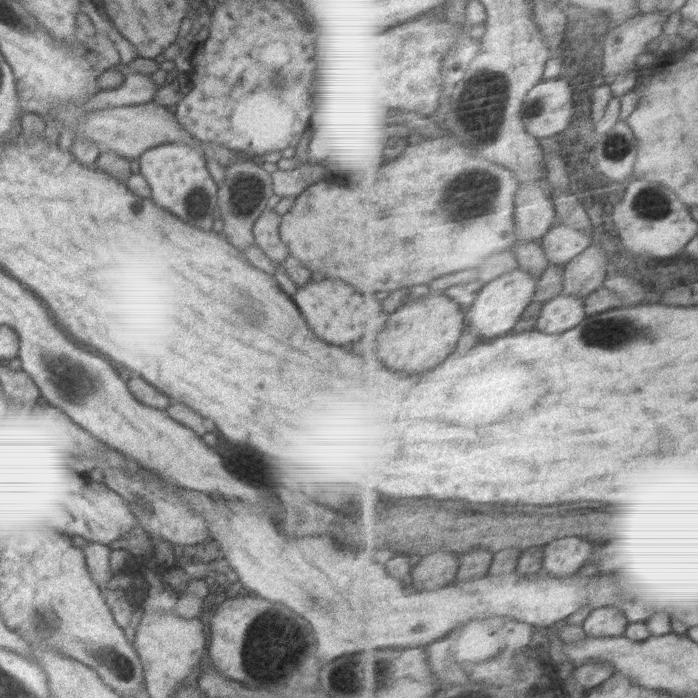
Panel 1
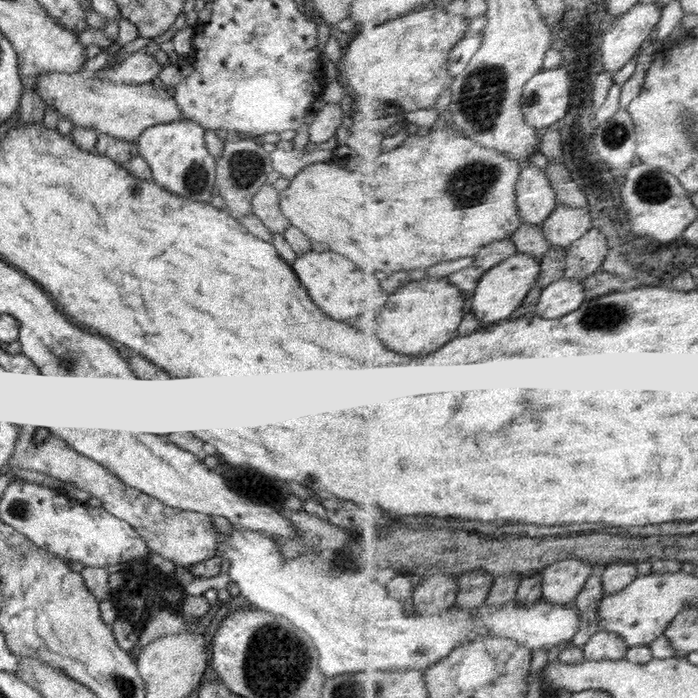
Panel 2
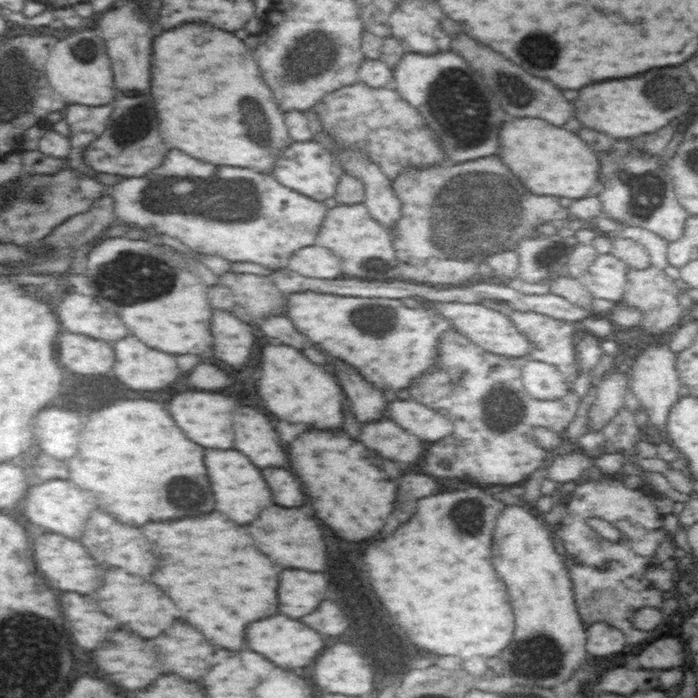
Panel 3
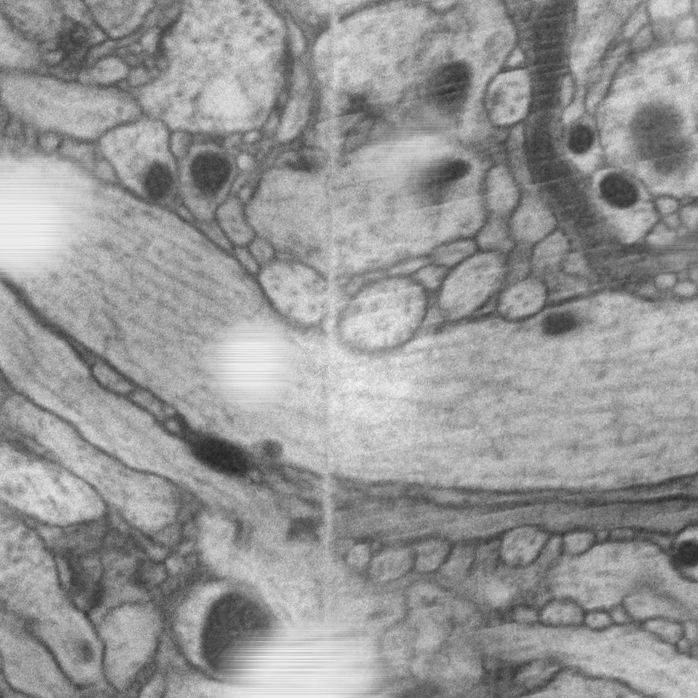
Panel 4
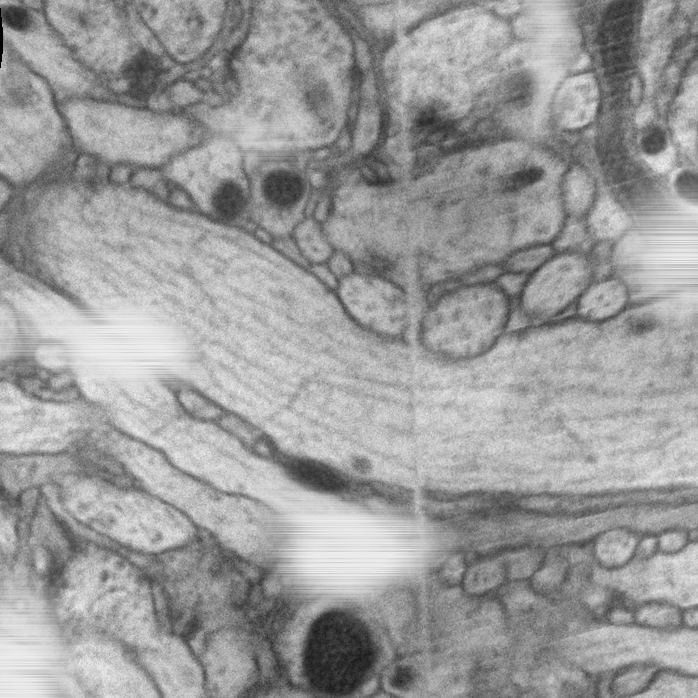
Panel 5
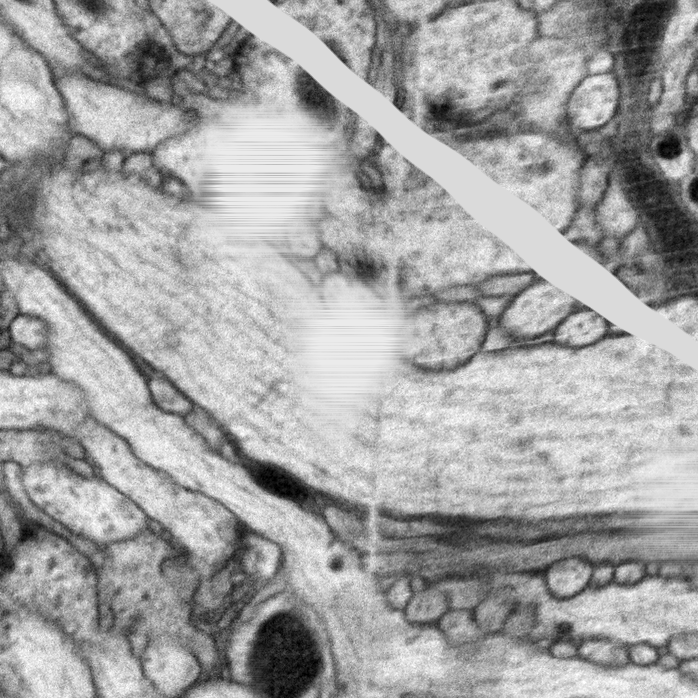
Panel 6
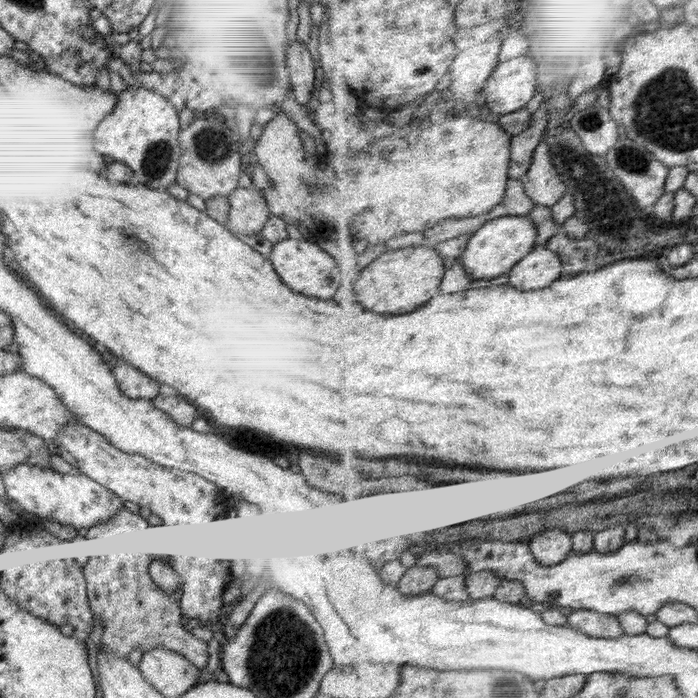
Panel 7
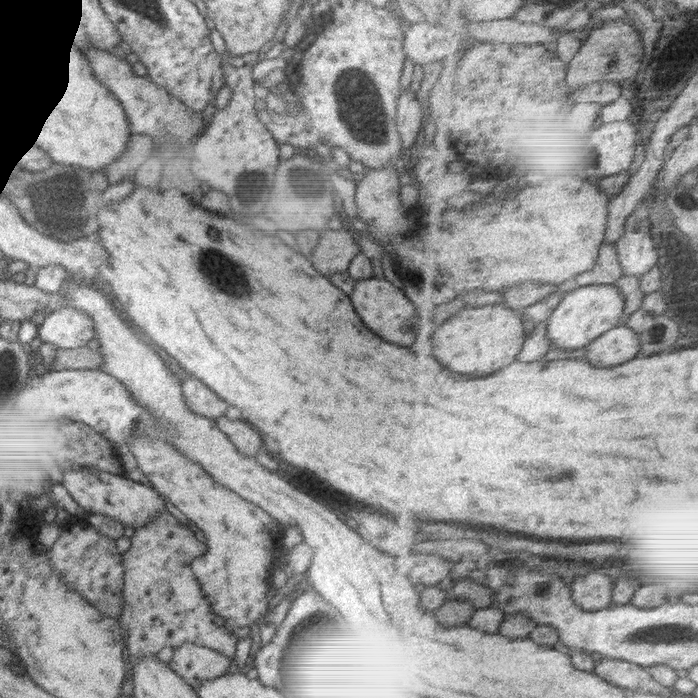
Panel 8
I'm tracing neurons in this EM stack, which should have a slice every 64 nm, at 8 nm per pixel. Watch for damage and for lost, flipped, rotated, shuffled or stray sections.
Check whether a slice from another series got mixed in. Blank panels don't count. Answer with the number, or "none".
3

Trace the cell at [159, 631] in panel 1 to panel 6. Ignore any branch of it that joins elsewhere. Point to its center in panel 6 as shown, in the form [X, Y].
[169, 664]

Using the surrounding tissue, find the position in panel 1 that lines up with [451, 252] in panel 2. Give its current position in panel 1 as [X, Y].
[451, 264]

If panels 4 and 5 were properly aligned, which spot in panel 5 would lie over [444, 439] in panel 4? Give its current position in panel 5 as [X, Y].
[533, 445]

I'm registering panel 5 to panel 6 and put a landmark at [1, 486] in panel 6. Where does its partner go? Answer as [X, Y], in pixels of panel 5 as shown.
[45, 508]

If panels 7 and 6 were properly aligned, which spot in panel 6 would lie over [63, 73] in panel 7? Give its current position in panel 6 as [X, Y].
[125, 86]

